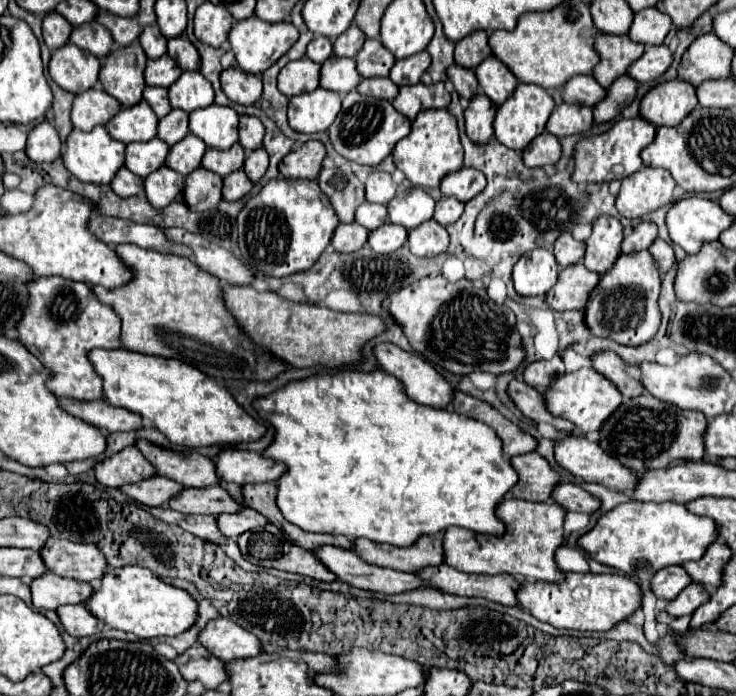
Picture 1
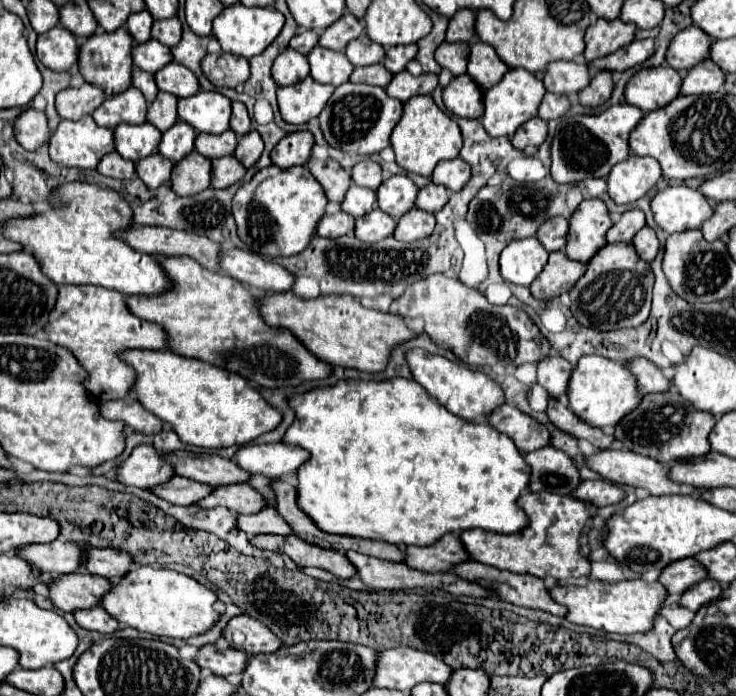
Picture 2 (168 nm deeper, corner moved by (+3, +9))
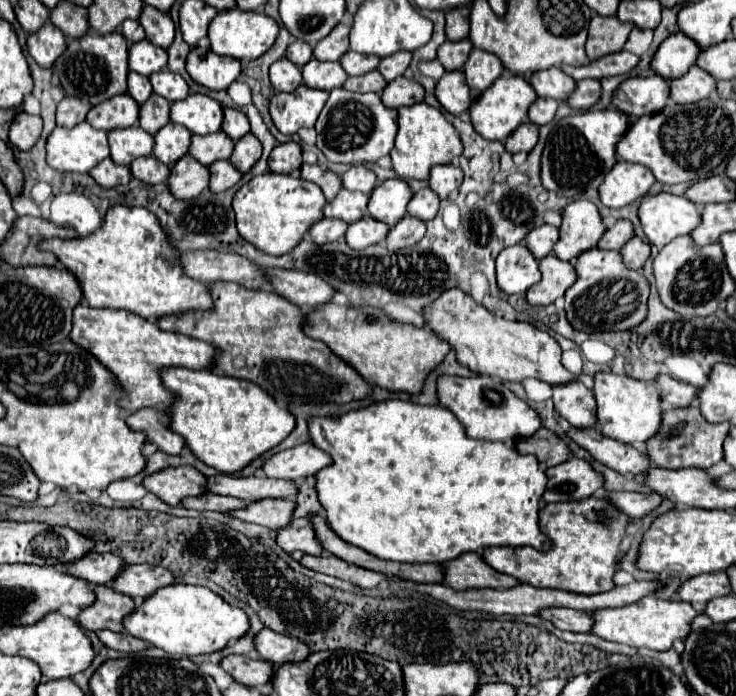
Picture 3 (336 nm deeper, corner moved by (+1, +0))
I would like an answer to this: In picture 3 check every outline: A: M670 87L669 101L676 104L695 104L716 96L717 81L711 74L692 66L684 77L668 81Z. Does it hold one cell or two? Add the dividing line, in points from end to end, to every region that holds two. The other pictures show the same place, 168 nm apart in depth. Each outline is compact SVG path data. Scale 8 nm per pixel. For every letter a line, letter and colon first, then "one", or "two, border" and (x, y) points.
A: one

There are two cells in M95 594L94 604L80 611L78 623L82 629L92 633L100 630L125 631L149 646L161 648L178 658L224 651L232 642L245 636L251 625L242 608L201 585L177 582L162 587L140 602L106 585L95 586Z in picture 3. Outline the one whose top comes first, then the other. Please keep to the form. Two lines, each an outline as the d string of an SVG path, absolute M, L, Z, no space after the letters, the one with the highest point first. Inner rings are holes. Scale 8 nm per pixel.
M183 582L162 587L138 602L136 610L124 618L123 623L128 634L178 658L224 651L232 642L245 636L250 625L249 617L239 606L230 604L208 587Z
M106 585L95 586L96 601L81 609L79 625L92 633L100 630L123 632L124 618L132 614L138 605L137 600L110 589Z

